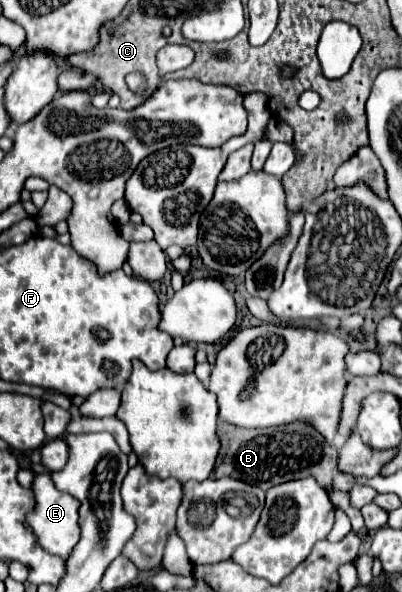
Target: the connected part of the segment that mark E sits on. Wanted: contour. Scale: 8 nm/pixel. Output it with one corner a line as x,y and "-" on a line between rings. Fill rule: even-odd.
39,474
33,482
33,492
35,492
35,512
31,512
27,516
29,526
33,528
39,544
53,556
59,556
63,560
67,560
67,556
71,554
71,550
75,548
75,544
81,538
81,530
79,530
79,500
75,500
71,494
67,492
59,492
51,480
49,474

